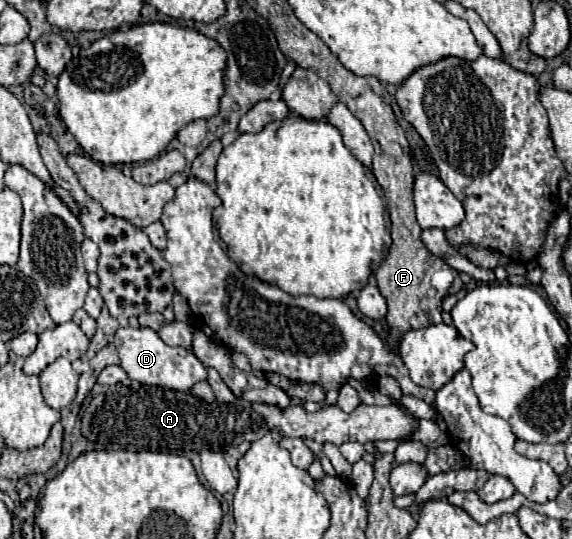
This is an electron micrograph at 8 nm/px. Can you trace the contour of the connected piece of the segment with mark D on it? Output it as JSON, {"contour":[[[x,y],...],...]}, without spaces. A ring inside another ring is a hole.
{"contour":[[[120,327],[114,335],[114,345],[120,355],[120,367],[128,373],[130,379],[136,379],[144,385],[188,393],[194,383],[206,381],[206,367],[192,351],[184,347],[168,347],[150,327]]]}

